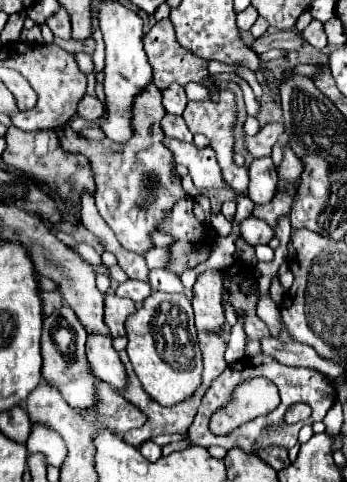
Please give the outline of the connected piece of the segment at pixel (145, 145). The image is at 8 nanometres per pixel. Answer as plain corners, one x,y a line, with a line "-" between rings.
151,83
135,103
133,109
133,125
135,135
123,145
107,141
105,145
97,145
97,141
85,139
77,135
67,123
55,129
59,143
69,153
85,155
91,163
91,171
95,177
95,201
101,217
111,227
119,243
139,255
145,255
151,247
151,235
159,229
169,209
177,203
177,199
185,197
181,187
181,177
175,171
173,153
163,145
161,120
166,111
162,105
162,93

